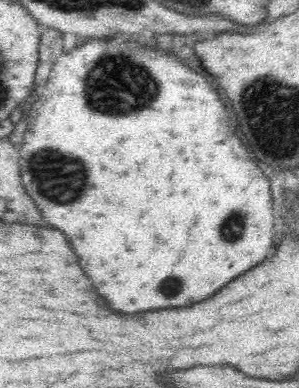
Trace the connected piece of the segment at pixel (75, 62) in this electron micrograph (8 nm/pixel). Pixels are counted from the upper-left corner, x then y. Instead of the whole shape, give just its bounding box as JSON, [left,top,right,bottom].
[19,35,275,313]

